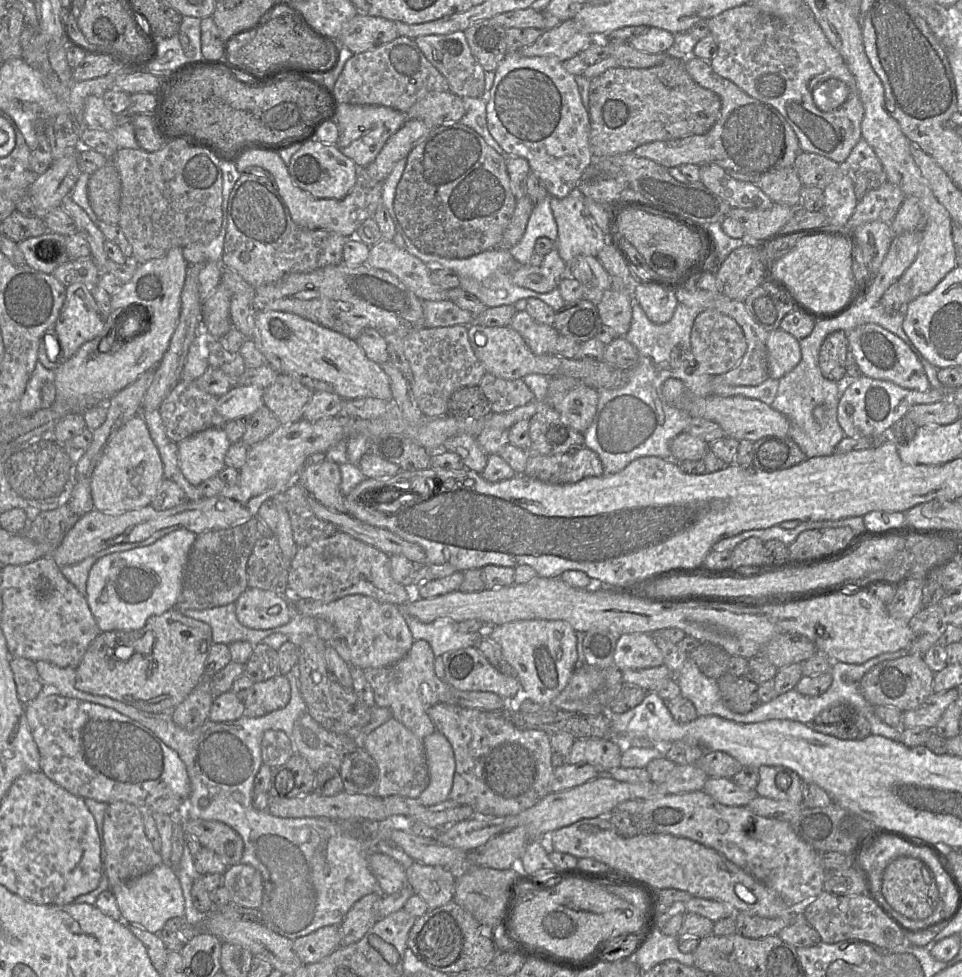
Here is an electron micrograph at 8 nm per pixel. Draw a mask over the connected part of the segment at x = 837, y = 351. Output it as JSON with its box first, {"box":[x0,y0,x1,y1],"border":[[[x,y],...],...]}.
{"box":[819,331,848,382],"border":[[[844,331],[833,332],[824,340],[819,352],[819,367],[826,379],[839,382],[846,375],[848,350],[848,338]]]}

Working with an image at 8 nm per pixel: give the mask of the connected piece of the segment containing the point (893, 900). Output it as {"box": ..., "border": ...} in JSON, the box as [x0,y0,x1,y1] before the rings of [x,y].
{"box":[881,856,938,920],"border":[[[901,856],[891,861],[882,876],[881,892],[887,903],[911,920],[928,918],[938,903],[938,888],[934,874],[921,860]]]}

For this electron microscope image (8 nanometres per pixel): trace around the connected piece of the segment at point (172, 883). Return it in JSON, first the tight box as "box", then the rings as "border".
{"box":[111,863,185,933],"border":[[[161,863],[146,874],[120,882],[111,890],[122,914],[122,921],[136,924],[151,933],[159,933],[171,918],[185,917],[185,900],[181,882],[168,863]]]}

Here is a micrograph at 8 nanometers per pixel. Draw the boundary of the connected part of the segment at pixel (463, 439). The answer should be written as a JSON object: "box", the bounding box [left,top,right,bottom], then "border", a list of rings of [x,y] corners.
{"box":[443,434,488,473],"border":[[[459,434],[448,438],[443,449],[458,454],[465,465],[465,468],[481,473],[488,460],[488,455],[480,447],[477,437]]]}

